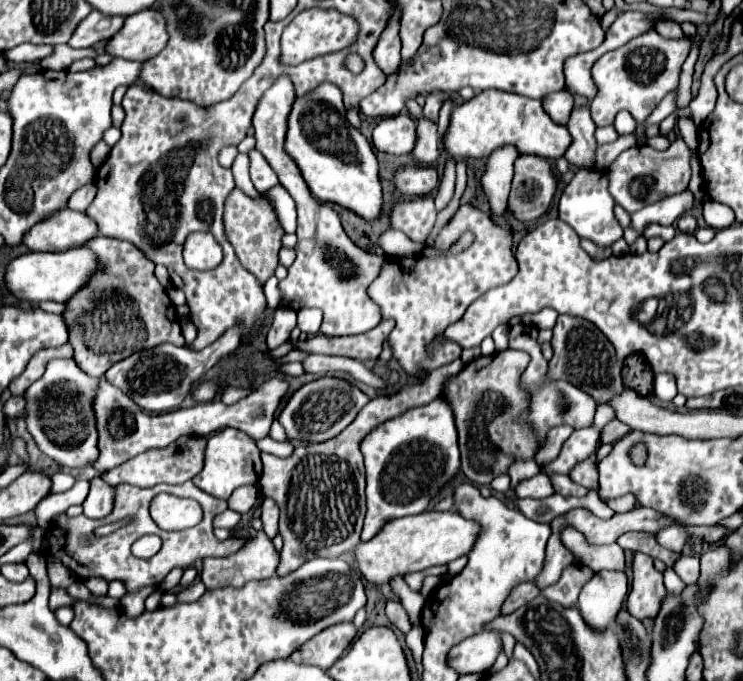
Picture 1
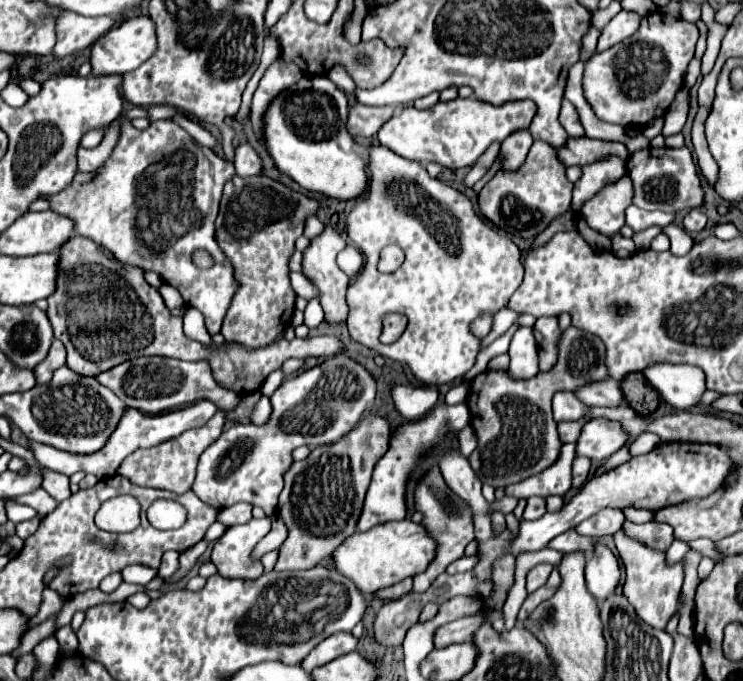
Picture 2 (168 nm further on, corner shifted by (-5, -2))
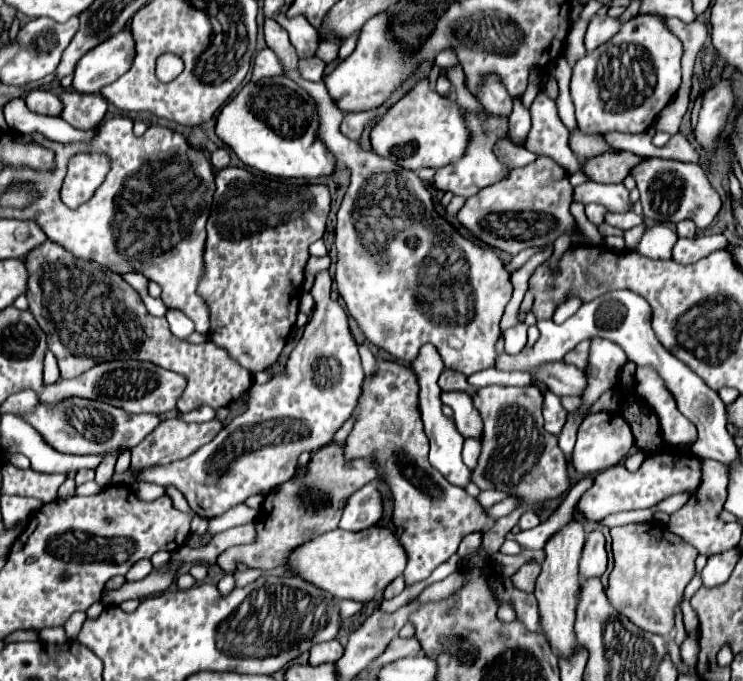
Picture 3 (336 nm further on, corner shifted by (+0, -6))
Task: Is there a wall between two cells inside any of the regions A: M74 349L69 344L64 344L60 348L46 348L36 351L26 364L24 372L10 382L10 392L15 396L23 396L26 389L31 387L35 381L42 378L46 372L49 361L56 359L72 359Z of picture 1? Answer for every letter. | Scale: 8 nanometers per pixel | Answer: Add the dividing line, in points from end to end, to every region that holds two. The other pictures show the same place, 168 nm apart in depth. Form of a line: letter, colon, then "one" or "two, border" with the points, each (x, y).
A: one

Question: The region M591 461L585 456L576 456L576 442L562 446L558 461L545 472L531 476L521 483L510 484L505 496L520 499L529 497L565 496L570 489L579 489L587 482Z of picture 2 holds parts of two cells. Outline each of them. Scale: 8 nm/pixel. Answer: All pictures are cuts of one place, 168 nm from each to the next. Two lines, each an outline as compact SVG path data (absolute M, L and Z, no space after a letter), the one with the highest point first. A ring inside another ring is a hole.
M576 442L562 446L558 461L545 472L531 476L521 483L510 484L505 489L505 496L520 499L529 497L565 496L571 489L572 462L576 459Z
M576 456L572 462L572 483L571 489L579 489L581 485L587 482L587 475L589 475L591 461L585 456Z

